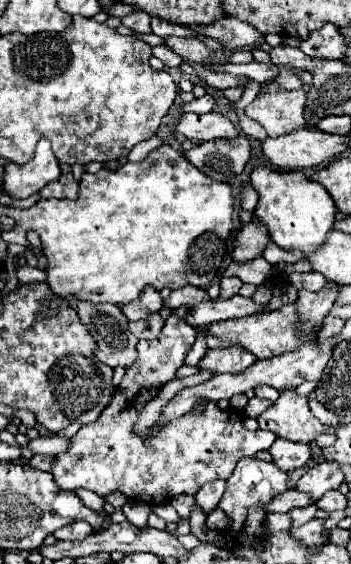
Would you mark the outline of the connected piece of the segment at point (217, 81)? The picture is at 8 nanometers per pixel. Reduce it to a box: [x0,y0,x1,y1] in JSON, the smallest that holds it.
[194,64,250,90]

